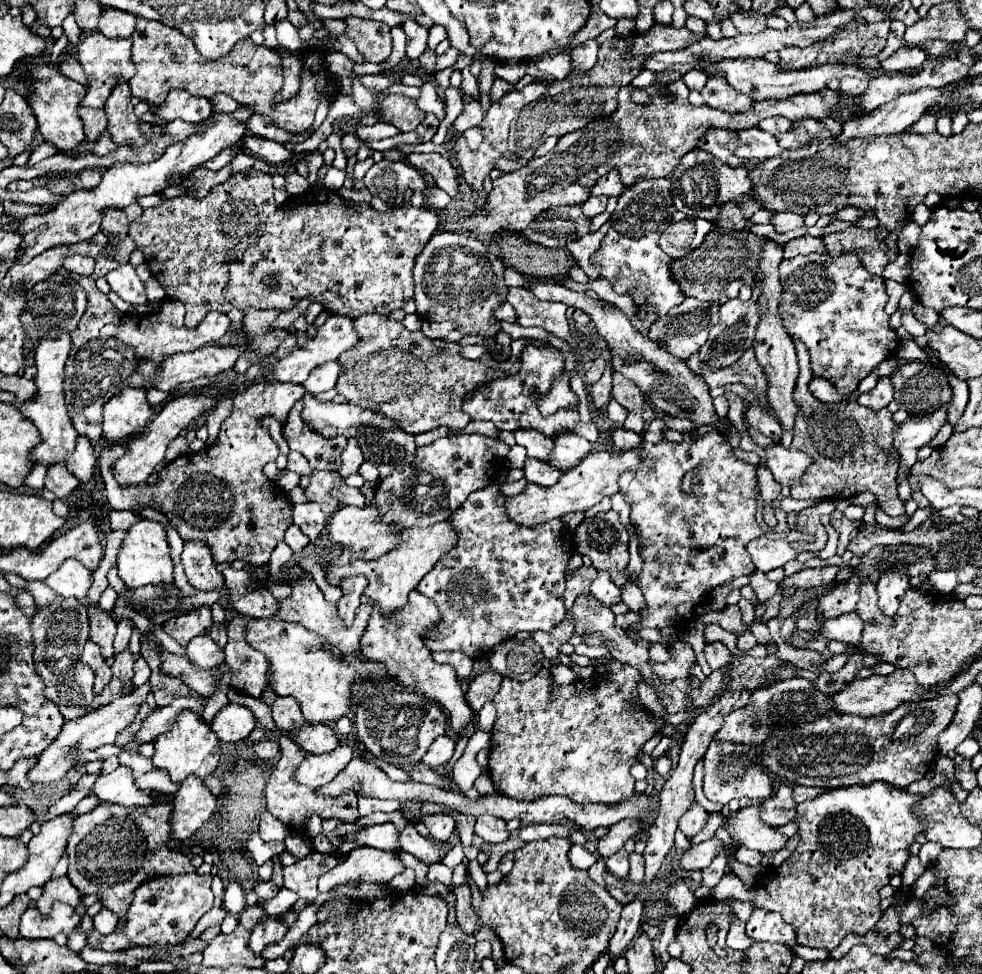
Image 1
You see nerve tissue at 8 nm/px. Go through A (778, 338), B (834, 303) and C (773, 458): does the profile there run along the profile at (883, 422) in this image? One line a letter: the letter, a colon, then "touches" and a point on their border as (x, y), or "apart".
A: touches (794, 384)
B: touches (808, 352)
C: touches (806, 468)

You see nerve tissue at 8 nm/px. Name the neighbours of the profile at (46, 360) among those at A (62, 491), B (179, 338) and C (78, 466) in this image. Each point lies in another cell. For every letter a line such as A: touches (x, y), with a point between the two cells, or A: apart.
A: touches (56, 463)
B: touches (63, 388)
C: touches (73, 449)

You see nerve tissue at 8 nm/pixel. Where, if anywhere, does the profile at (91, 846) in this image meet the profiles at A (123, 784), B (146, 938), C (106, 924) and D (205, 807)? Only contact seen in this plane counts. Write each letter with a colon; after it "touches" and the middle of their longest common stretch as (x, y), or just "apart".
A: touches (129, 805)
B: touches (142, 883)
C: touches (114, 913)
D: touches (171, 822)

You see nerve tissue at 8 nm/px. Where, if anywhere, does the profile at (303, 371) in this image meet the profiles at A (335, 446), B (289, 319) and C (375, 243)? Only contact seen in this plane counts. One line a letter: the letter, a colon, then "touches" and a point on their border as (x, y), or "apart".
A: apart
B: apart
C: touches (344, 315)

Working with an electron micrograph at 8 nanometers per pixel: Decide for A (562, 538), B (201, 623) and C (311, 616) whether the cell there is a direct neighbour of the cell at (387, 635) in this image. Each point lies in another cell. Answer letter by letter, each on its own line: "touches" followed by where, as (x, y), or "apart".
A: touches (437, 610)
B: apart
C: touches (363, 633)

